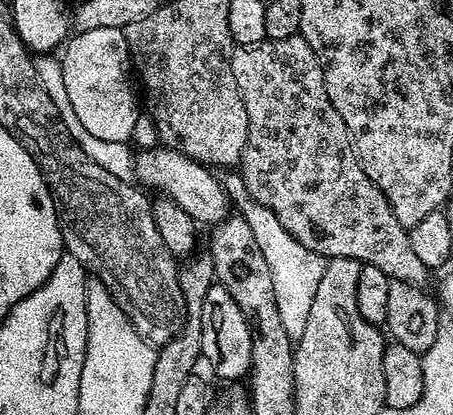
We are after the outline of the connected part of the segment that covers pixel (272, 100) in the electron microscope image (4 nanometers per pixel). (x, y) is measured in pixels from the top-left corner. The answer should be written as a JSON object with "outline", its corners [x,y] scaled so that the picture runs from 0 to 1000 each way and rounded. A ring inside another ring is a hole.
{"outline":[[[664,82],[616,96],[583,94],[570,106],[523,108],[508,135],[508,147],[512,149],[512,178],[521,178],[521,207],[530,207],[530,227],[539,236],[539,265],[547,265],[547,342],[539,352],[539,371],[530,388],[534,443],[543,451],[541,470],[592,496],[592,506],[600,506],[600,516],[609,516],[609,525],[618,525],[618,540],[645,564],[645,573],[653,573],[653,583],[662,583],[662,593],[680,593],[680,602],[689,602],[715,622],[731,617],[777,622],[792,627],[801,639],[830,641],[830,651],[848,651],[848,660],[863,677],[881,675],[925,689],[938,687],[943,682],[938,675],[954,665],[951,648],[940,646],[936,631],[927,631],[927,619],[909,605],[903,557],[883,535],[874,535],[874,516],[865,516],[865,496],[857,487],[857,477],[848,477],[848,467],[826,446],[821,429],[812,429],[812,419],[804,419],[790,376],[781,369],[781,345],[773,340],[773,318],[759,304],[759,284],[751,284],[742,255],[733,255],[733,246],[724,236],[711,161],[689,111],[680,111],[680,101]]]}

